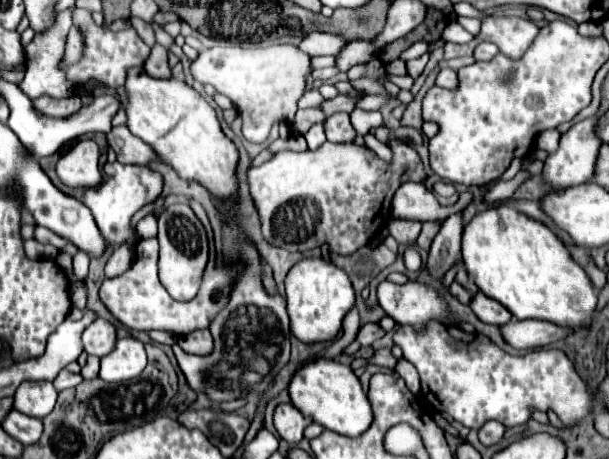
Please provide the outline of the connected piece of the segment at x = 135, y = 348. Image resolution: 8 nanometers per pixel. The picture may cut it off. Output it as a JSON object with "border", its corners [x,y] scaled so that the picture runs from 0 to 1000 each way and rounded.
{"border":[[[194,736],[181,771],[164,784],[164,824],[171,832],[204,832],[223,824],[240,802],[240,763],[227,736]]]}

